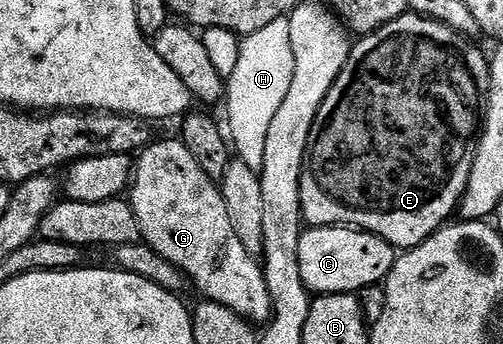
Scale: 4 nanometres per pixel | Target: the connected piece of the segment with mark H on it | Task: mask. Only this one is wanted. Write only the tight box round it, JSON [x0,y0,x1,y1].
[225,18,294,172]

